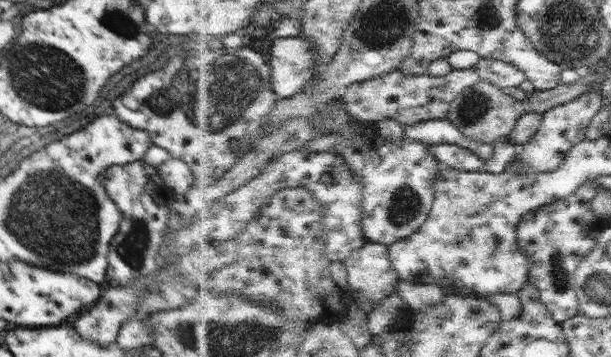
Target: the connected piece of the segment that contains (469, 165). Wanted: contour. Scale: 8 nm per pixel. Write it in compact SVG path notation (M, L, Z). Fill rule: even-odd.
M449 143L432 145L432 151L437 155L439 162L446 168L453 167L470 171L487 171L487 161L484 162L482 156L473 149Z

